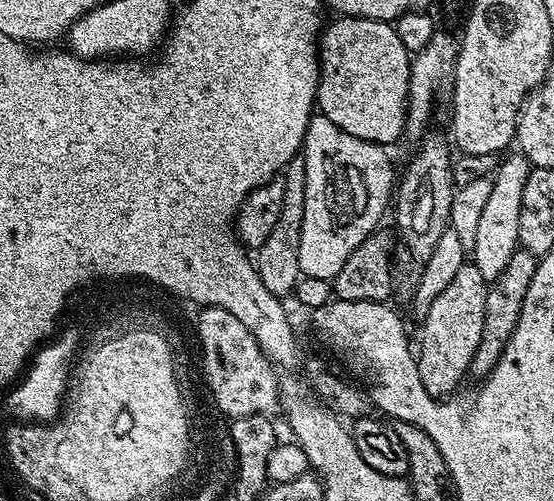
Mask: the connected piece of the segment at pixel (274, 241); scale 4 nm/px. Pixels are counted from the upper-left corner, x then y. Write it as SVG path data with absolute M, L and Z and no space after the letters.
M304 156L291 158L283 170L283 176L283 211L279 211L279 220L271 235L267 235L267 243L255 250L255 264L259 279L263 279L263 287L267 287L271 295L285 299L288 298L288 293L290 296L296 290L297 283L303 276L299 267L299 235L303 235L303 207L307 199Z

